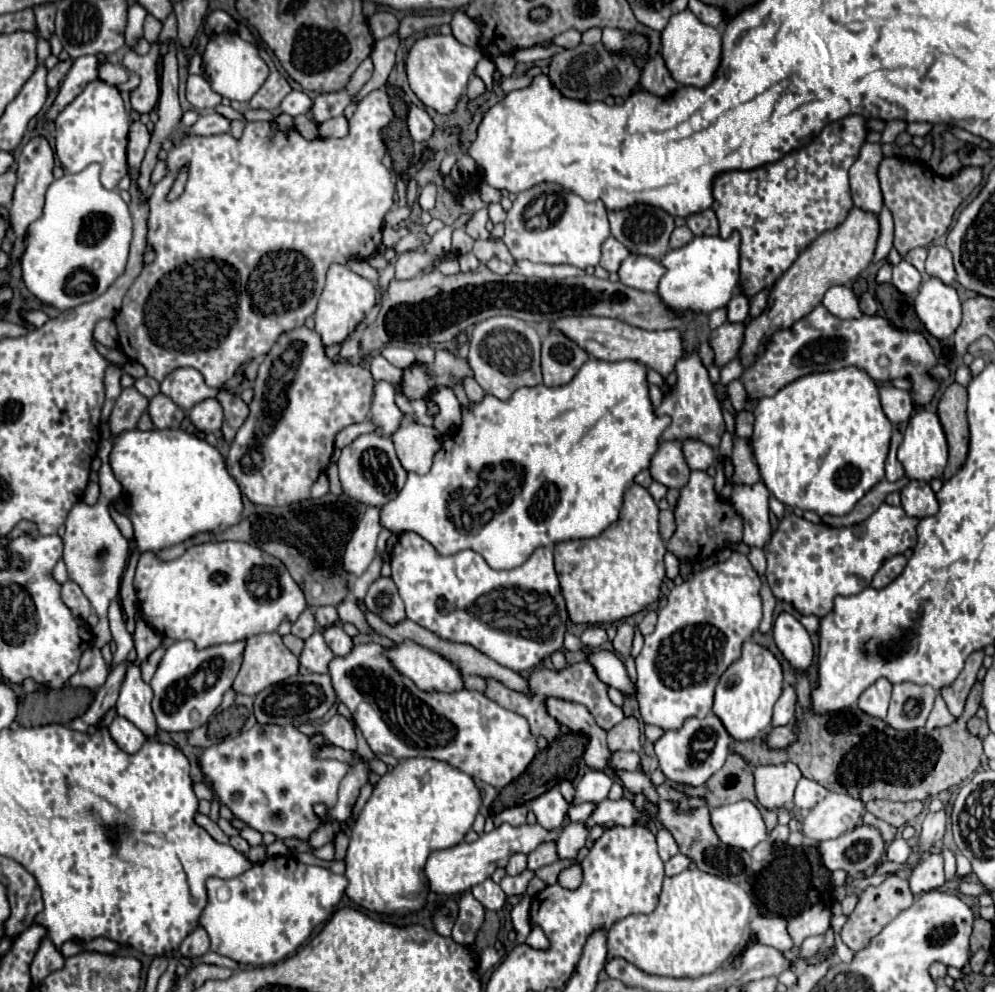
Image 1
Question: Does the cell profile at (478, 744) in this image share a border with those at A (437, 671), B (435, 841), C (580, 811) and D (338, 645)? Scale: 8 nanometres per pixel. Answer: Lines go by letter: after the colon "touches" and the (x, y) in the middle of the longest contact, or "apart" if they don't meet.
A: touches (413, 681)
B: touches (443, 760)
C: apart
D: touches (346, 654)

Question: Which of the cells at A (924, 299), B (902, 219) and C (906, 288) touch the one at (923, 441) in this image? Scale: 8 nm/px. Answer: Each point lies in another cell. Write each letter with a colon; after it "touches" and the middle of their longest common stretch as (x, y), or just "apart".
A: apart
B: apart
C: apart

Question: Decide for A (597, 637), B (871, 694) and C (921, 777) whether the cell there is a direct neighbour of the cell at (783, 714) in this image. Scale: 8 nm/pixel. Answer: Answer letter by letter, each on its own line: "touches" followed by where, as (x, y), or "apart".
A: apart
B: apart
C: touches (795, 703)

